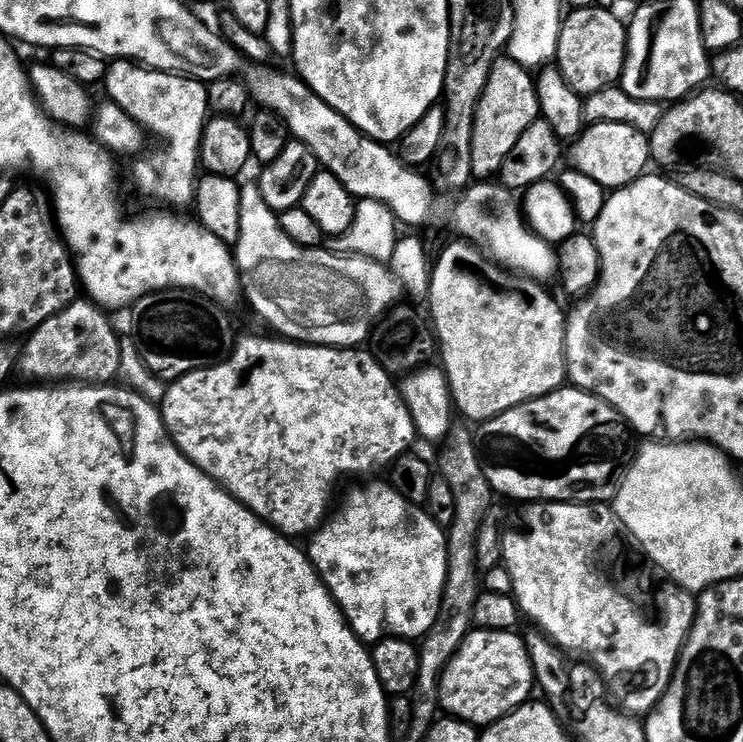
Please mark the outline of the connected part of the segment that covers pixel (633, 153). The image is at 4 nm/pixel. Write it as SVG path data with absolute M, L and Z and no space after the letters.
M590 124L576 137L572 148L572 164L588 180L607 190L624 188L649 171L653 159L649 137L629 124Z

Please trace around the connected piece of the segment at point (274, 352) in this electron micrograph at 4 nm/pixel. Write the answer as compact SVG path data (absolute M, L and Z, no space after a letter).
M250 336L246 340L241 339L233 348L231 356L227 360L224 360L218 366L213 368L203 368L197 372L191 372L181 378L181 380L173 380L164 389L164 401L161 402L158 407L160 409L160 415L164 417L164 425L168 431L168 436L178 446L178 450L185 456L190 462L194 462L194 466L206 473L215 484L220 485L225 492L229 492L233 498L240 500L245 506L255 514L259 516L265 524L270 525L271 528L275 528L277 532L281 532L284 536L289 538L297 538L296 536L307 537L309 534L316 531L326 519L326 513L329 511L328 499L332 496L332 487L336 484L336 479L339 478L340 472L372 472L375 468L387 469L391 464L396 461L399 456L405 455L409 451L408 448L412 443L417 443L418 437L416 434L416 427L412 421L412 415L410 410L404 405L404 400L400 397L400 389L397 381L393 377L388 375L388 369L376 359L375 355L371 351L361 350L359 347L355 348L330 348L327 346L309 346L307 344L301 344L299 342L293 342L287 338L272 338L276 340L263 340L260 336Z

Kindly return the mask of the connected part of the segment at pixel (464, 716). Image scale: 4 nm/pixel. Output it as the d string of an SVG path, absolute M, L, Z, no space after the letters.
M485 628L469 632L440 676L440 708L448 711L445 713L449 717L473 726L487 726L529 703L532 688L534 692L532 663L524 636L516 634L512 630L491 632Z

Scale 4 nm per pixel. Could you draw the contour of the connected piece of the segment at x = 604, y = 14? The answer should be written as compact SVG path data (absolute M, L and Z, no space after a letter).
M593 6L571 9L563 17L554 64L562 78L566 78L568 85L582 98L613 87L624 72L628 30L625 21L620 21L614 13L612 8Z

